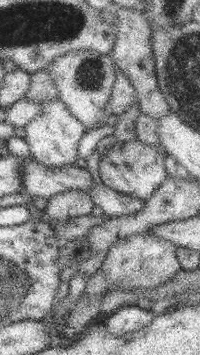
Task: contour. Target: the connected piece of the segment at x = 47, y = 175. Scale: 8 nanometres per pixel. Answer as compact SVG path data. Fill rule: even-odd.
M29 157L23 162L21 181L25 192L49 200L67 190L88 190L92 175L84 167L47 167Z

